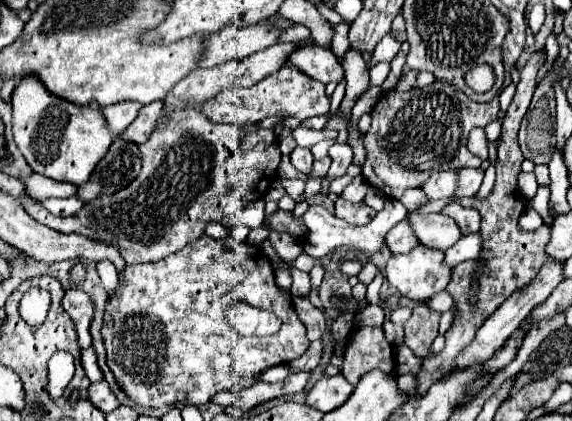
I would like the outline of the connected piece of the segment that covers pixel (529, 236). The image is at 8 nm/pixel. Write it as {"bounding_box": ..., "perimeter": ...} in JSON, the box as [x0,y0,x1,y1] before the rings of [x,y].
{"bounding_box":[416,49,550,397],"perimeter":[[[538,49],[528,63],[524,65],[524,69],[520,71],[520,83],[516,87],[516,95],[514,101],[502,121],[502,145],[498,147],[498,161],[496,161],[496,183],[494,183],[494,191],[490,193],[490,197],[486,197],[484,201],[478,201],[474,197],[470,199],[462,199],[462,205],[466,207],[474,207],[482,213],[482,239],[484,239],[484,247],[480,257],[486,259],[486,267],[484,273],[480,275],[480,293],[478,293],[478,303],[470,305],[468,303],[468,289],[470,289],[470,281],[472,281],[472,269],[474,269],[474,261],[466,261],[462,265],[454,267],[454,277],[450,279],[450,285],[446,287],[446,291],[456,299],[456,309],[458,309],[458,317],[454,319],[452,327],[448,329],[446,337],[446,347],[438,353],[432,355],[428,359],[422,361],[422,369],[418,373],[418,385],[416,385],[416,397],[422,397],[432,383],[440,381],[446,373],[450,373],[452,365],[456,363],[456,357],[474,341],[474,333],[478,329],[478,325],[482,325],[482,321],[486,321],[486,317],[490,317],[490,313],[494,313],[498,309],[498,305],[502,305],[514,291],[520,291],[522,287],[526,287],[540,271],[540,267],[548,261],[546,255],[546,245],[550,241],[550,227],[542,225],[542,231],[520,231],[516,227],[518,217],[522,215],[522,211],[526,209],[526,201],[522,199],[522,195],[518,193],[516,187],[516,175],[520,173],[520,165],[524,161],[522,151],[516,143],[516,133],[520,127],[522,117],[528,111],[534,87],[536,87],[536,73],[540,71],[540,67],[544,67],[546,63],[546,49]]]}

